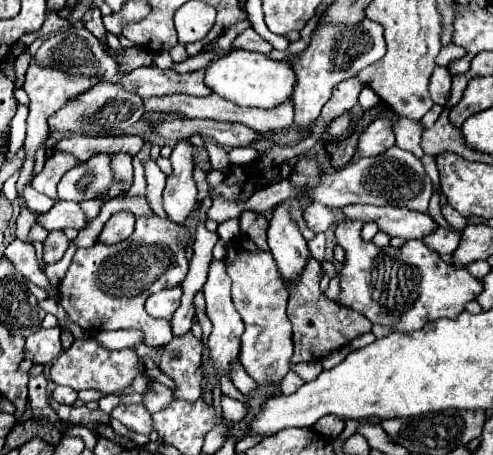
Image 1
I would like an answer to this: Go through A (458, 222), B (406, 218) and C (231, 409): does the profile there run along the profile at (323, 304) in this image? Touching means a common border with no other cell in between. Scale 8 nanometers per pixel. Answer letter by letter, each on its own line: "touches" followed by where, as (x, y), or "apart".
A: apart
B: apart
C: apart

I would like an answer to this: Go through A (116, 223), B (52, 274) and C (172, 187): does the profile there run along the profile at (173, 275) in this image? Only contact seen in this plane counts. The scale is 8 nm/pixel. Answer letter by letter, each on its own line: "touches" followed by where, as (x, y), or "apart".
A: touches (119, 240)
B: touches (67, 268)
C: touches (173, 222)

